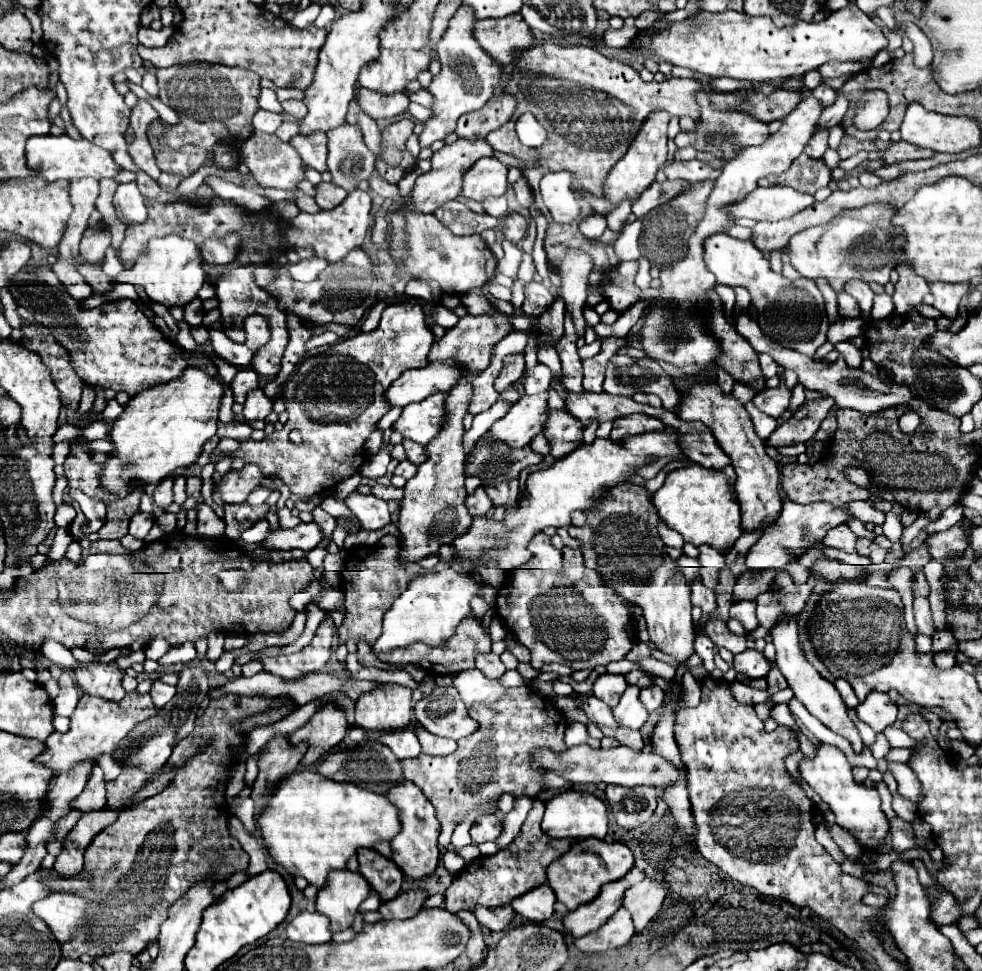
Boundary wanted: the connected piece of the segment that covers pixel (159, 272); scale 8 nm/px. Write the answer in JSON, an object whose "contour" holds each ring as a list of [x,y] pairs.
{"contour":[[[164,236],[164,238],[152,238],[152,242],[148,242],[148,254],[140,256],[130,270],[118,274],[114,282],[142,286],[152,302],[158,302],[166,308],[172,306],[184,308],[198,296],[198,290],[204,284],[204,270],[200,266],[200,254],[194,242],[178,236]]]}

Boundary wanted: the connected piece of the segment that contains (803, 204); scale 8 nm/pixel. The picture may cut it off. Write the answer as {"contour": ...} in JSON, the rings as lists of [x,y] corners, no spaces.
{"contour":[[[788,186],[756,188],[744,200],[732,202],[726,206],[728,214],[734,218],[752,218],[752,220],[782,220],[792,214],[808,208],[814,202],[814,196],[800,194]]]}

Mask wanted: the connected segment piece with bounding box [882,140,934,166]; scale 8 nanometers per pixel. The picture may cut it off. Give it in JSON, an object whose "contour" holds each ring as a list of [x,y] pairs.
{"contour":[[[898,140],[894,142],[886,152],[882,152],[882,160],[884,160],[884,166],[890,166],[890,164],[898,164],[898,162],[904,162],[904,160],[914,160],[914,158],[930,158],[934,152],[928,150],[928,148],[918,148],[918,146],[912,146],[904,140]]]}

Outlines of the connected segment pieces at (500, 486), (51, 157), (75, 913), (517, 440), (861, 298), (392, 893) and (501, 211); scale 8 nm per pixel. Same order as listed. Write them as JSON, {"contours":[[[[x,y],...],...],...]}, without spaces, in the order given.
{"contours":[[[[508,480],[508,482],[498,482],[498,484],[492,484],[488,486],[484,482],[484,490],[488,494],[488,498],[492,500],[494,506],[512,506],[512,502],[516,502],[516,494],[520,492],[518,490],[518,480]]],[[[46,134],[46,136],[30,136],[28,138],[28,150],[26,150],[26,160],[28,168],[34,170],[34,174],[42,176],[46,182],[54,180],[74,180],[74,178],[84,178],[92,176],[96,180],[100,178],[114,178],[120,166],[116,166],[112,154],[108,150],[88,142],[88,140],[72,140],[68,134]]],[[[52,892],[48,898],[42,898],[32,904],[32,912],[50,926],[52,934],[60,944],[68,942],[74,936],[80,920],[84,918],[86,908],[86,898],[66,892]]],[[[548,392],[536,396],[522,396],[512,410],[496,420],[488,430],[488,436],[508,448],[524,448],[530,444],[532,436],[540,434],[544,428],[548,406]]],[[[854,278],[854,280],[848,280],[844,284],[844,290],[858,300],[858,306],[862,310],[862,318],[868,320],[870,318],[870,308],[872,308],[872,298],[874,298],[874,292],[870,290],[870,286],[864,280]]],[[[358,850],[358,862],[360,874],[380,894],[382,902],[388,902],[398,896],[404,876],[392,860],[384,858],[376,850]]],[[[498,196],[488,198],[488,202],[482,202],[482,206],[490,216],[496,216],[498,220],[508,216],[508,204],[506,204],[506,196]]]]}

